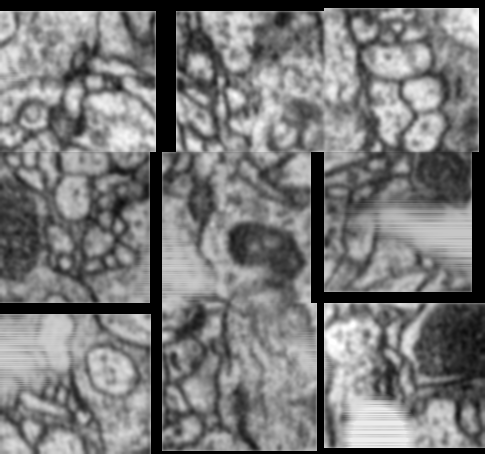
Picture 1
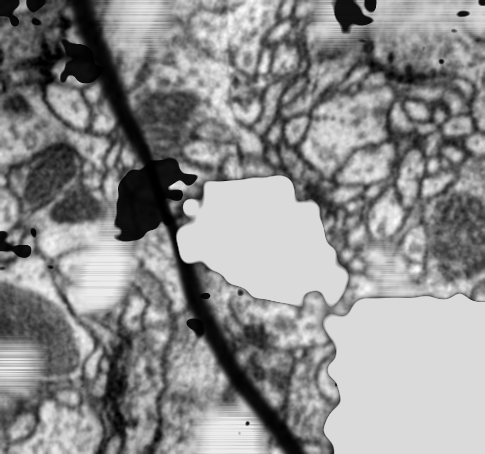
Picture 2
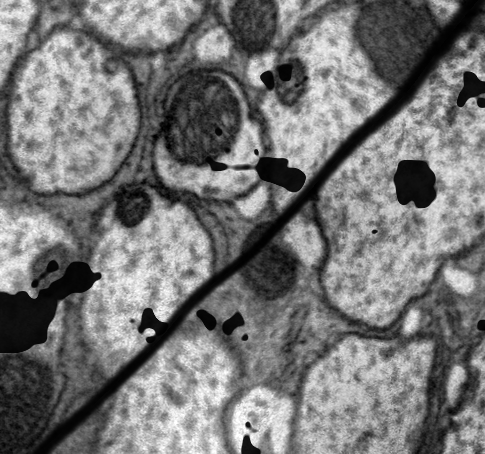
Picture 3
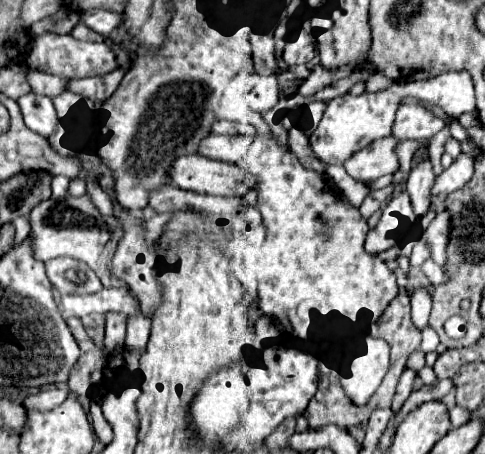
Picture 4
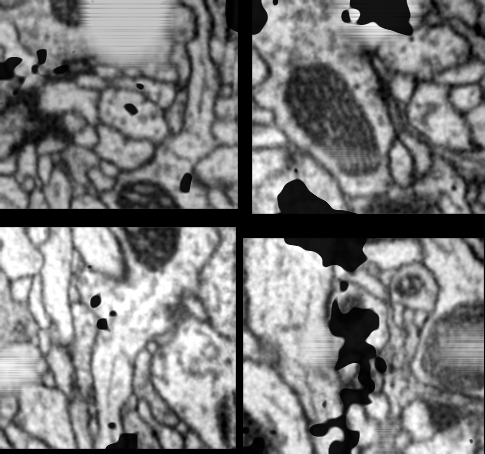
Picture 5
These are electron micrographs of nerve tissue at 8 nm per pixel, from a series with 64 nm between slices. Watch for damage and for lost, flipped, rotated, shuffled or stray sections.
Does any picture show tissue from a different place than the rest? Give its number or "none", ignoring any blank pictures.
3

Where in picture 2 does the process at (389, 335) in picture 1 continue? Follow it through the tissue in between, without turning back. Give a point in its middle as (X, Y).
(92, 368)

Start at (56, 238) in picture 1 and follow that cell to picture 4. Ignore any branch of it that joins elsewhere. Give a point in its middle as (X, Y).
(436, 236)

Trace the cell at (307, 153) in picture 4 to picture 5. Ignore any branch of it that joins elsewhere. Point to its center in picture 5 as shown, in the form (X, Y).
(174, 117)

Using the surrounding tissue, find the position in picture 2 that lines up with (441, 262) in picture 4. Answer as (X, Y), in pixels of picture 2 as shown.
(431, 267)

